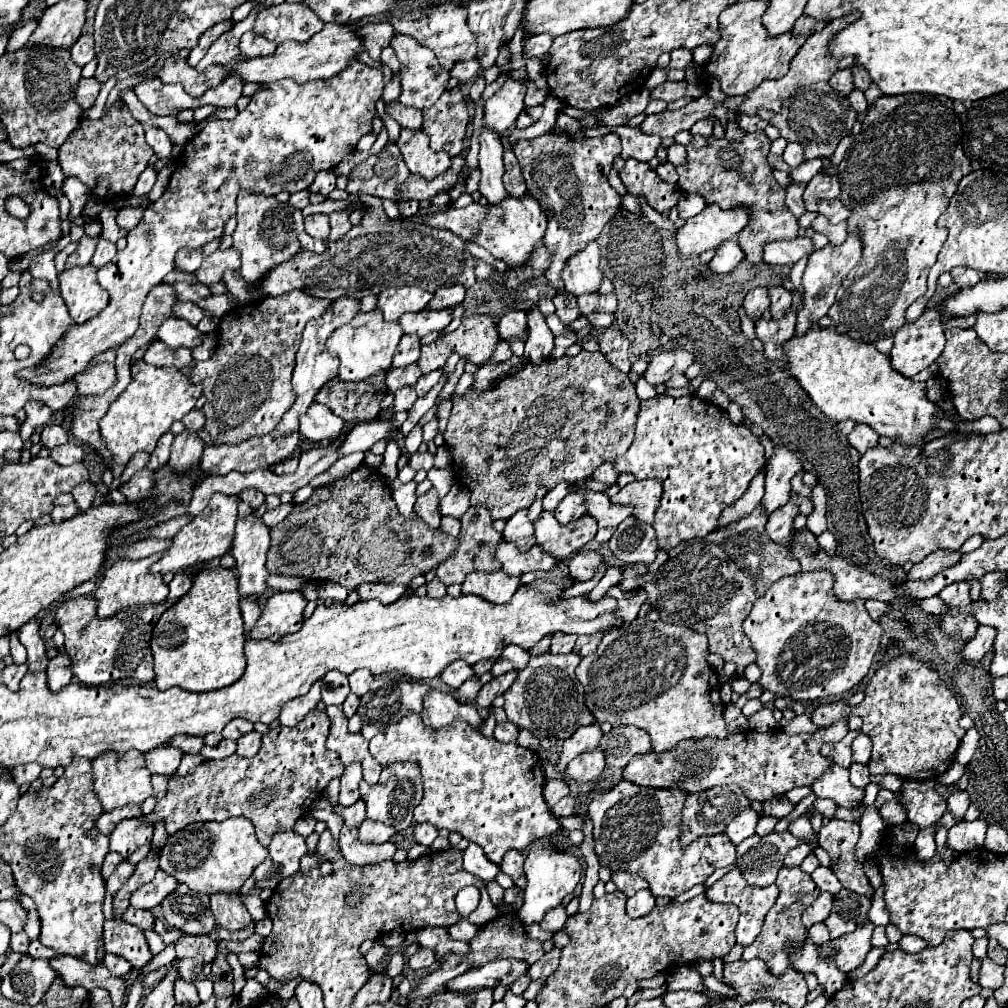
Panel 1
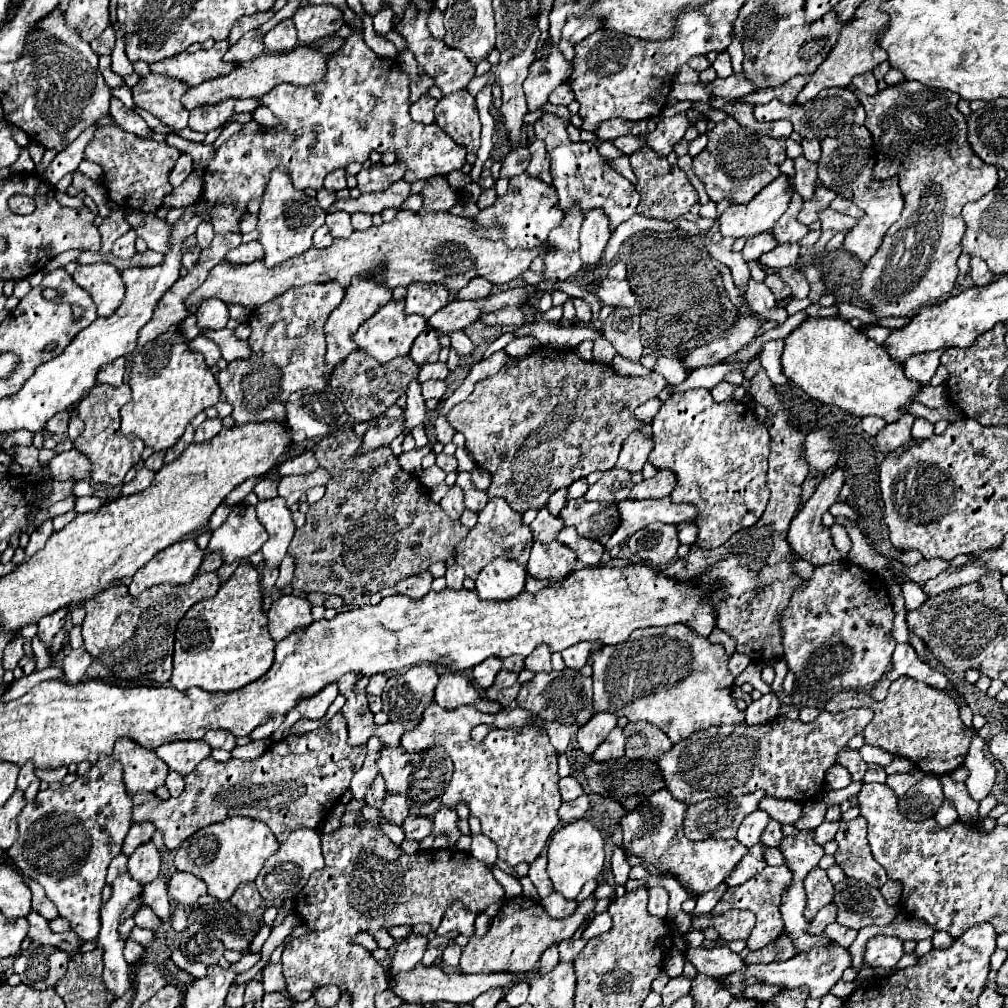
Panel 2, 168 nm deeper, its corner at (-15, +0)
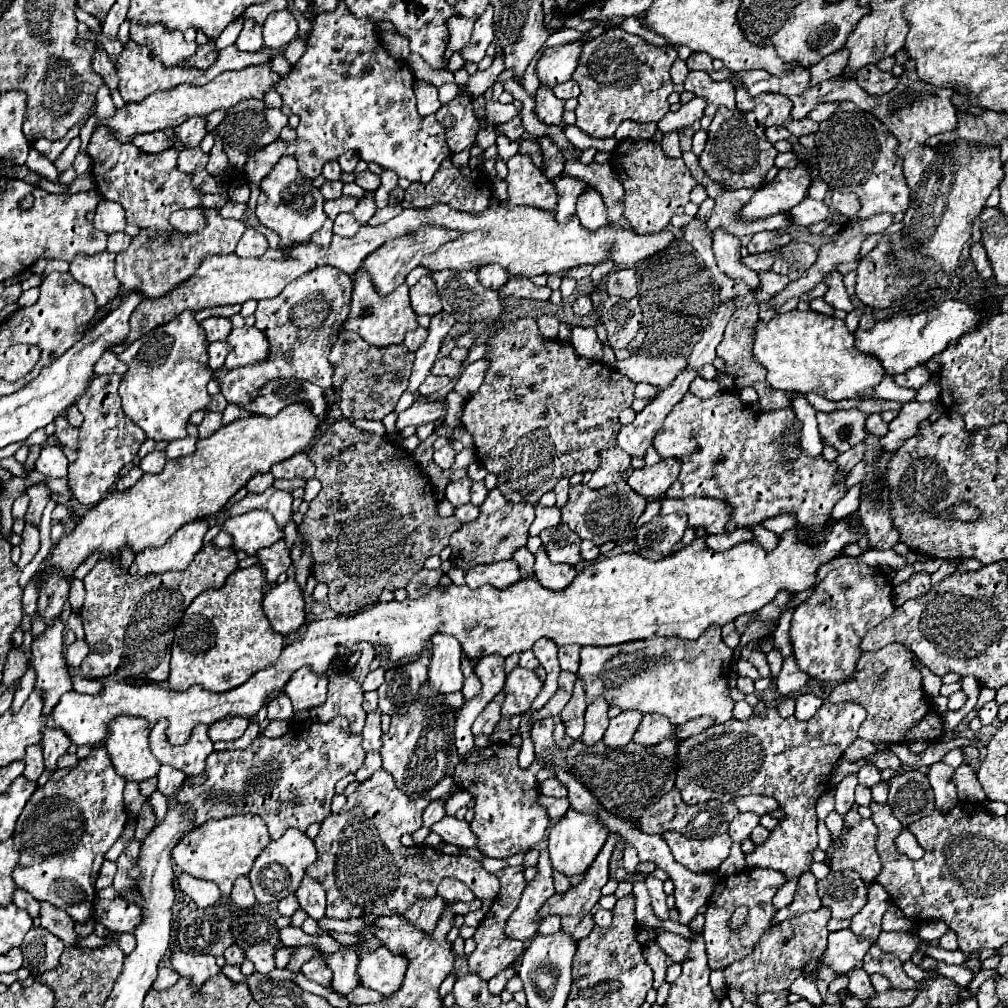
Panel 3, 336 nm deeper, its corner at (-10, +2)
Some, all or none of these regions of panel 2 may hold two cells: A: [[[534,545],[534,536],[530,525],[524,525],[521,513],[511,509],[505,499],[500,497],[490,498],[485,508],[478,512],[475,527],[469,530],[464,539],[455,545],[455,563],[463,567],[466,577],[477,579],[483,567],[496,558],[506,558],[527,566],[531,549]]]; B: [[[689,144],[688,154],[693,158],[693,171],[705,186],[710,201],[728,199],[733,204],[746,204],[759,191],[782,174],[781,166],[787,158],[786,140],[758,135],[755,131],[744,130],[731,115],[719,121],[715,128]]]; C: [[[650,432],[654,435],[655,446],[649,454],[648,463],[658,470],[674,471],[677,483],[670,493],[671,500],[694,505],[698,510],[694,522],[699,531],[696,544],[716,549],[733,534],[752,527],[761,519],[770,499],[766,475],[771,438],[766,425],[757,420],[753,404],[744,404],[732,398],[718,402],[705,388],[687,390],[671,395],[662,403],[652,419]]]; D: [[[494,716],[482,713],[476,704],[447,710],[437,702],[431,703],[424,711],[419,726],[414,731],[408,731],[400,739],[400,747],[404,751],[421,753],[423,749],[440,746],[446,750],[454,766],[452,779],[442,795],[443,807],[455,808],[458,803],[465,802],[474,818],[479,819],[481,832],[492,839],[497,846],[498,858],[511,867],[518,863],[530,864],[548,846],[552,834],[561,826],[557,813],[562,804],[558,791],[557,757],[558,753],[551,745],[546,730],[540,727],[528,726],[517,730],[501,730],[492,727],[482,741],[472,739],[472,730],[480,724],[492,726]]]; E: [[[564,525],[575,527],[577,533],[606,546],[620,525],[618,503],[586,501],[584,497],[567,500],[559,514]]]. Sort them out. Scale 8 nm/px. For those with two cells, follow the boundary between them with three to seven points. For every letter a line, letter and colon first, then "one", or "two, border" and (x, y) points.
A: one
B: two, border (706, 133), (707, 141), (704, 149), (692, 157)
C: one
D: one
E: one

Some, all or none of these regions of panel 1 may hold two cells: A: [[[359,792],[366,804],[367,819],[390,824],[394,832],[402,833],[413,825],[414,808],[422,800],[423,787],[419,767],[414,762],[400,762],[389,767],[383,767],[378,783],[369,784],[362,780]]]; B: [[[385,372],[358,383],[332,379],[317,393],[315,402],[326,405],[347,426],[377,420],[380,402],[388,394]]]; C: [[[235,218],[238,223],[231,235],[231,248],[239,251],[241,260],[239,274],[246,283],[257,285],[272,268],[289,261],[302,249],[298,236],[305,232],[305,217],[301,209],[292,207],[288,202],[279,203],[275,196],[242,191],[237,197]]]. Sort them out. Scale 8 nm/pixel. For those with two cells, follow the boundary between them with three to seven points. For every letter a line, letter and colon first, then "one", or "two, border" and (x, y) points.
A: one
B: one
C: one

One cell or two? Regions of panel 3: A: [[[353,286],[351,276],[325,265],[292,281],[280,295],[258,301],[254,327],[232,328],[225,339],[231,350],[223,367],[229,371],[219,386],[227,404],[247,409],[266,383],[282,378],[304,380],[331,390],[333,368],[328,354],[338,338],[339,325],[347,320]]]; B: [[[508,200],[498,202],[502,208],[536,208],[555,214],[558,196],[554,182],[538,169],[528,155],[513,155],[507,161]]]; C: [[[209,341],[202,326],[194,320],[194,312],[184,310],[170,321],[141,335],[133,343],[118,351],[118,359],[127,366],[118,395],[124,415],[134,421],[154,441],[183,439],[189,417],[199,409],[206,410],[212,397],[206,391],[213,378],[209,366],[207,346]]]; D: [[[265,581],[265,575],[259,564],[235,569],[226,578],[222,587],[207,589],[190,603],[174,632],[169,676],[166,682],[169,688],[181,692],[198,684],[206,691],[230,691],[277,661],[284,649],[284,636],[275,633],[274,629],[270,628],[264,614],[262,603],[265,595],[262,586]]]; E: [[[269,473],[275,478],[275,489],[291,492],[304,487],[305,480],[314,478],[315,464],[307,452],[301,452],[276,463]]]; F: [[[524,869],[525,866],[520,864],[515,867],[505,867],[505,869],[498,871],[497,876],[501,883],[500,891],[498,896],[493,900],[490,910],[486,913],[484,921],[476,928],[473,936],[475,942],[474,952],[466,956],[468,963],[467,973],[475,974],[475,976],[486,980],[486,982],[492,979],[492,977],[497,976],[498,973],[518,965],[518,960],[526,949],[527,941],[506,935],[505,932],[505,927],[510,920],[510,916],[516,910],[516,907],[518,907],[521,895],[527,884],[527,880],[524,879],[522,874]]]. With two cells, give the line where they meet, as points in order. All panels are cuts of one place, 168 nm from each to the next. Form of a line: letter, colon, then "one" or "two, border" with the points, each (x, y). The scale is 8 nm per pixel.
A: two, border (254, 327), (265, 336), (268, 345), (266, 355), (254, 363), (229, 370)
B: one
C: one
D: one
E: two, border (275, 478), (298, 477), (304, 480)
F: one

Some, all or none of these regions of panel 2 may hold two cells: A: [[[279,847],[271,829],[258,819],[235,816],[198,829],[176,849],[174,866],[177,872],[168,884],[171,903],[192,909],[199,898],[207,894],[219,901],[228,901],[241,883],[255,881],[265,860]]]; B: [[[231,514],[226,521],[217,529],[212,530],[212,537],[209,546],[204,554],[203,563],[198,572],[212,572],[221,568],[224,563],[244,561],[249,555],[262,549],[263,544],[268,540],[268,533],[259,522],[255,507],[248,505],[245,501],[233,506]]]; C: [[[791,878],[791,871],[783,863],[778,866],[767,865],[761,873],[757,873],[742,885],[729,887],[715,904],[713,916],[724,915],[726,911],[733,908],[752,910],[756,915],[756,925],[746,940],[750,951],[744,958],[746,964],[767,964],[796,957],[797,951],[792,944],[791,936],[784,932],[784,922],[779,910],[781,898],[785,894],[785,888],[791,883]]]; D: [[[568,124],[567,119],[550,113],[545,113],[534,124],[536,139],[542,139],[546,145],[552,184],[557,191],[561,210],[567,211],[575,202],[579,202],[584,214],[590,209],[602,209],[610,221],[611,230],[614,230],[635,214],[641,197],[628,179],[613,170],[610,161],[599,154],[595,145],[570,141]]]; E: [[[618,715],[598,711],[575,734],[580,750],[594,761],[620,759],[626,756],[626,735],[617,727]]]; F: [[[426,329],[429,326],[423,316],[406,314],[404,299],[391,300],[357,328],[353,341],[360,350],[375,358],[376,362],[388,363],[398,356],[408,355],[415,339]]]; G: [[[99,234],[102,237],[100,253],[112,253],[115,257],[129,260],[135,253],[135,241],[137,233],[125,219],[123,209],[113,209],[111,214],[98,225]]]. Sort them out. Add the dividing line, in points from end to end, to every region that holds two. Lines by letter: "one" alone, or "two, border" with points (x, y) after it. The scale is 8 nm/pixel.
A: two, border (177, 870), (190, 872), (200, 878), (204, 882), (208, 893)
B: two, border (205, 553), (211, 550), (218, 550), (222, 554), (224, 562)
C: two, border (784, 932), (761, 948), (750, 952)
D: one
E: two, border (616, 726), (604, 741), (591, 756)
F: one
G: two, border (131, 229), (125, 232), (111, 246), (110, 251)

